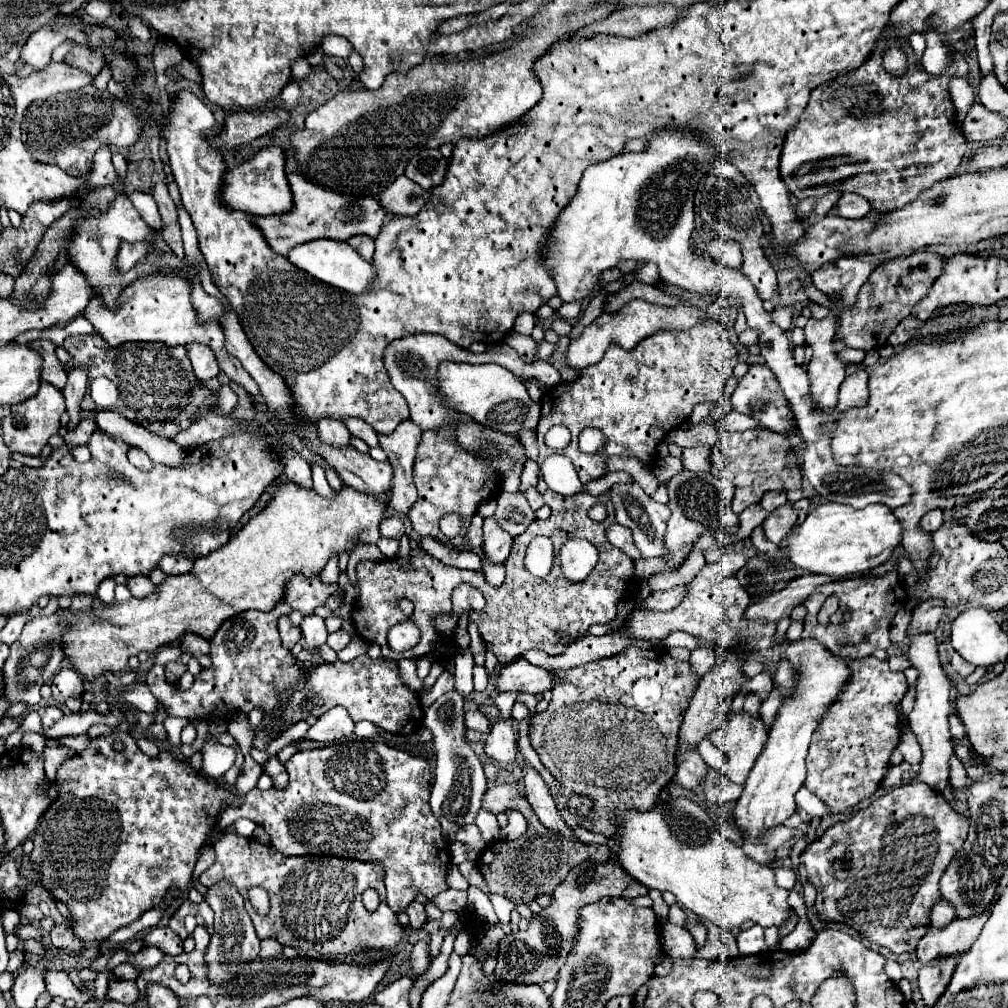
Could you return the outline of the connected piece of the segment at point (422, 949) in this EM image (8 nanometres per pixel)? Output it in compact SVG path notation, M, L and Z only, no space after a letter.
M417 942L411 952L411 970L415 970L415 976L421 976L431 964L429 958L429 944L427 942Z

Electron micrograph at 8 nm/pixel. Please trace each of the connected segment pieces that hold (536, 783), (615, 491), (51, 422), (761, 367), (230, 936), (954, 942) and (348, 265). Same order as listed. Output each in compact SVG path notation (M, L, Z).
M527 768L523 772L523 778L525 778L525 798L529 800L531 808L535 810L535 814L539 816L541 824L551 828L551 830L557 830L561 832L565 838L569 840L575 840L579 842L579 838L573 834L573 830L561 820L561 814L557 812L555 808L555 802L553 802L553 796L547 788L547 784L543 782L543 778L539 776L539 772L535 768Z
M615 484L611 488L611 500L615 506L615 516L617 522L621 526L627 526L633 532L633 540L635 546L641 550L643 558L651 558L651 556L661 556L665 554L665 544L663 544L663 536L665 536L665 528L667 528L667 520L669 520L669 506L665 504L657 504L651 496L647 496L639 484Z
M41 382L39 392L33 398L9 408L9 414L3 418L3 424L1 424L1 436L5 438L5 444L13 452L39 456L39 452L47 446L47 440L59 432L61 428L59 418L63 412L65 412L65 400L61 390L57 390L55 386L49 386L47 382Z
M751 364L749 372L743 376L743 380L737 384L735 392L731 394L731 404L733 410L747 414L755 418L761 426L779 432L779 434L795 434L795 418L793 410L789 410L789 402L785 394L781 394L781 386L777 386L775 374L765 366L765 364Z
M219 882L217 886L211 886L205 900L209 902L209 906L215 912L211 942L209 942L207 952L205 952L207 968L211 968L211 964L233 964L233 962L253 962L253 960L257 960L259 938L257 938L253 924L251 924L245 908L243 908L241 894L233 886L229 886L227 882Z
M989 912L971 916L971 918L955 918L947 928L929 928L929 932L919 940L917 958L921 964L929 964L933 958L943 956L961 956L969 946L973 946L975 938L981 934L983 924L987 922Z
M311 240L301 246L295 246L293 250L287 252L287 258L293 266L301 268L303 272L311 274L313 278L331 284L335 288L341 288L351 294L363 294L371 290L373 280L375 280L375 270L369 262L365 262L347 242L337 242L337 240Z

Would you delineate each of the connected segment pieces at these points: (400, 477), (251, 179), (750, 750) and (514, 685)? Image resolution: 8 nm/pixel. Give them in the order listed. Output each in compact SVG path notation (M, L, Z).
M411 420L401 422L401 426L397 426L397 430L393 430L393 434L389 436L377 434L379 446L385 450L387 460L393 466L393 490L389 506L401 514L407 514L417 500L417 490L413 484L413 464L421 434L423 430Z
M263 148L251 160L227 170L225 186L221 190L221 202L225 202L229 210L241 210L253 216L271 216L289 212L293 198L285 176L285 152L281 148Z
M747 712L731 716L725 728L711 734L711 740L727 754L727 776L735 784L745 784L745 778L765 748L765 738L767 728L761 718L753 718Z
M519 658L507 666L501 666L495 686L499 692L547 692L557 684L557 680L545 668L537 668L527 660Z

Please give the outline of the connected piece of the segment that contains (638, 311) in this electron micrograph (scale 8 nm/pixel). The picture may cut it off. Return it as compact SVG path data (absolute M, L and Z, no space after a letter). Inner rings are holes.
M715 298L709 306L701 308L701 306L689 306L689 304L677 304L677 306L659 306L659 304L649 304L645 300L629 300L619 312L615 314L607 314L603 312L597 320L593 320L577 340L573 340L569 344L569 350L567 350L567 360L569 360L569 366L575 366L577 370L583 370L585 366L591 366L591 364L597 364L605 350L609 346L621 346L623 350L633 350L633 346L637 346L643 338L651 336L651 334L657 334L657 332L663 332L663 330L689 330L693 328L695 324L703 322L703 320L717 320L721 324L725 322L731 322L737 314L739 306L735 302L731 302L731 298Z

